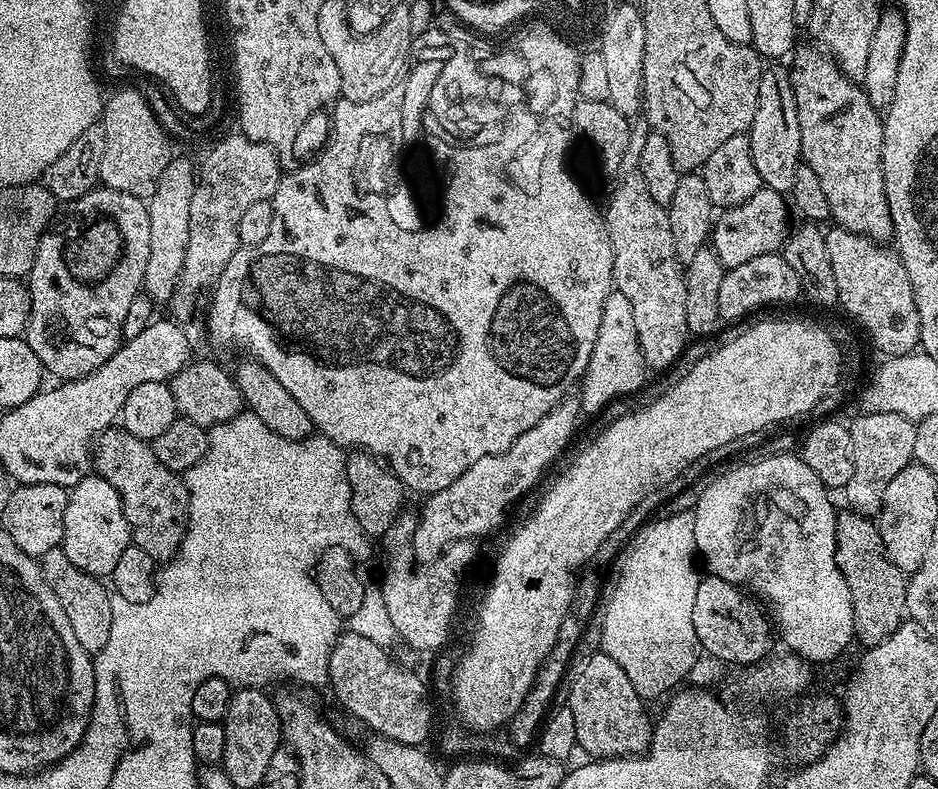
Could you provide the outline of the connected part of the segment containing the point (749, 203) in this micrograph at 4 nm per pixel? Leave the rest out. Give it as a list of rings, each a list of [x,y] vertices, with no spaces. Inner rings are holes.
[[[762,186],[750,198],[746,198],[746,202],[723,209],[715,217],[710,237],[710,247],[718,262],[722,262],[727,270],[742,266],[742,262],[750,262],[750,258],[758,258],[762,254],[779,253],[790,235],[788,208],[790,212],[785,193]]]

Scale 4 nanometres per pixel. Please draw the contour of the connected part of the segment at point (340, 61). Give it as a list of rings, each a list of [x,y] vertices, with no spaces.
[[[404,2],[397,3],[390,10],[382,26],[378,26],[373,32],[359,34],[350,31],[343,11],[336,10],[331,16],[328,10],[321,10],[318,14],[318,38],[322,38],[322,46],[330,50],[330,58],[334,58],[334,66],[338,66],[341,97],[355,104],[370,102],[393,91],[403,81],[414,56],[410,10]]]

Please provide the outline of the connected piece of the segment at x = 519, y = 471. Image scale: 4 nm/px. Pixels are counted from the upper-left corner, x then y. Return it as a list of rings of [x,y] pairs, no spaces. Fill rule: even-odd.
[[[569,394],[560,403],[556,404],[538,421],[526,434],[519,436],[510,447],[502,450],[498,454],[486,454],[486,458],[478,458],[466,474],[458,474],[450,486],[442,490],[431,493],[424,504],[424,509],[418,512],[416,530],[412,535],[412,549],[417,561],[421,565],[431,566],[443,557],[444,551],[456,540],[475,541],[476,536],[484,536],[487,532],[492,532],[508,516],[508,511],[539,482],[544,476],[544,471],[563,454],[568,448],[568,443],[572,440],[572,435],[576,432],[576,423],[582,419],[582,411],[579,399],[575,395]]]

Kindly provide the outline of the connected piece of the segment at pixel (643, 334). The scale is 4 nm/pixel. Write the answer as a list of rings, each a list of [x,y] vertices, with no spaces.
[[[647,123],[632,124],[620,175],[611,185],[612,197],[608,200],[608,209],[605,207],[602,215],[614,258],[612,283],[630,302],[645,365],[651,371],[653,368],[660,372],[683,354],[684,347],[690,341],[690,333],[686,326],[686,282],[681,262],[674,250],[668,210],[665,205],[650,198],[646,178],[642,178],[642,146],[646,146],[649,131]]]

